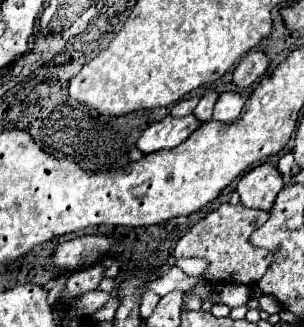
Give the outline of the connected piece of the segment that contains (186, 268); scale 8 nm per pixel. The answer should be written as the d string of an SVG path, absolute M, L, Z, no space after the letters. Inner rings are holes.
M199 258L179 259L176 261L176 265L187 275L202 277L208 267L208 261Z

